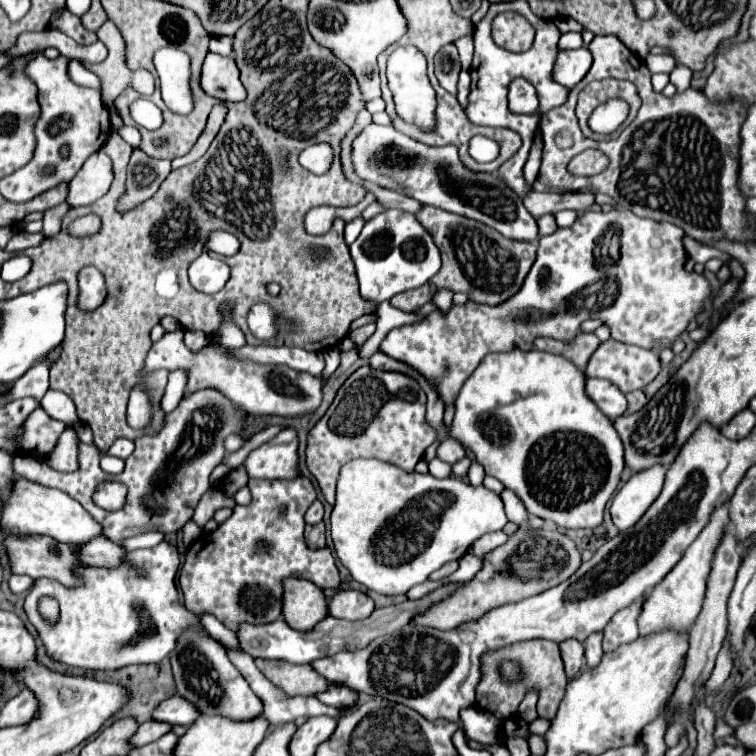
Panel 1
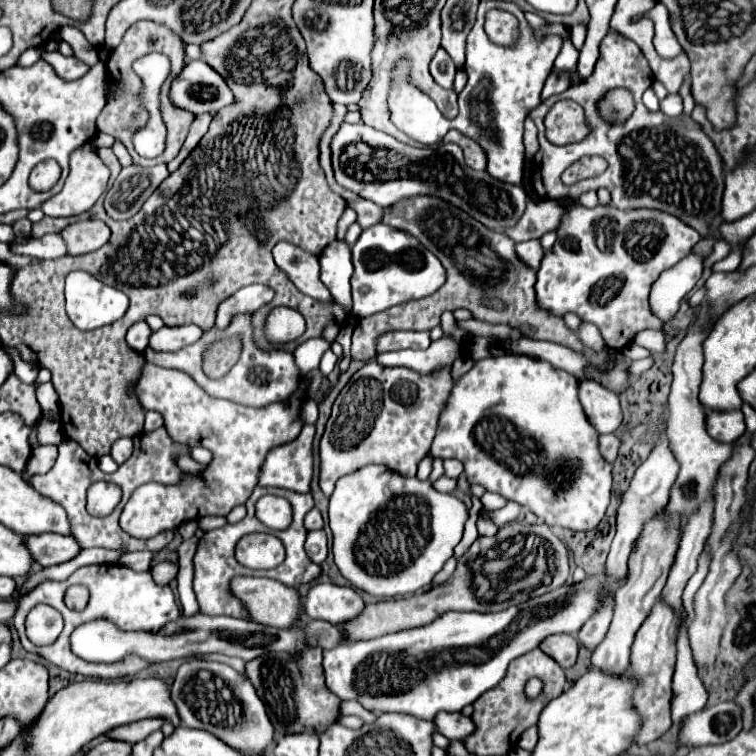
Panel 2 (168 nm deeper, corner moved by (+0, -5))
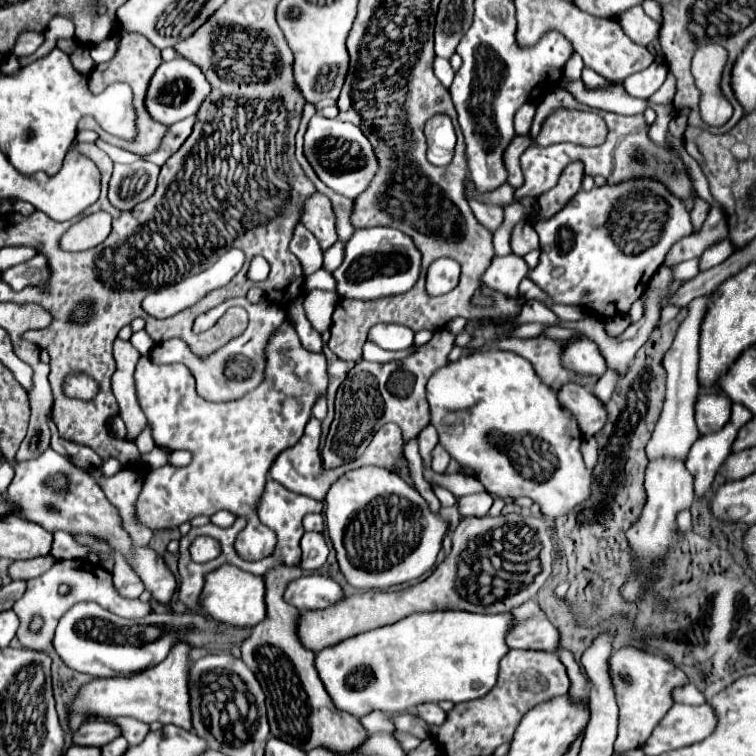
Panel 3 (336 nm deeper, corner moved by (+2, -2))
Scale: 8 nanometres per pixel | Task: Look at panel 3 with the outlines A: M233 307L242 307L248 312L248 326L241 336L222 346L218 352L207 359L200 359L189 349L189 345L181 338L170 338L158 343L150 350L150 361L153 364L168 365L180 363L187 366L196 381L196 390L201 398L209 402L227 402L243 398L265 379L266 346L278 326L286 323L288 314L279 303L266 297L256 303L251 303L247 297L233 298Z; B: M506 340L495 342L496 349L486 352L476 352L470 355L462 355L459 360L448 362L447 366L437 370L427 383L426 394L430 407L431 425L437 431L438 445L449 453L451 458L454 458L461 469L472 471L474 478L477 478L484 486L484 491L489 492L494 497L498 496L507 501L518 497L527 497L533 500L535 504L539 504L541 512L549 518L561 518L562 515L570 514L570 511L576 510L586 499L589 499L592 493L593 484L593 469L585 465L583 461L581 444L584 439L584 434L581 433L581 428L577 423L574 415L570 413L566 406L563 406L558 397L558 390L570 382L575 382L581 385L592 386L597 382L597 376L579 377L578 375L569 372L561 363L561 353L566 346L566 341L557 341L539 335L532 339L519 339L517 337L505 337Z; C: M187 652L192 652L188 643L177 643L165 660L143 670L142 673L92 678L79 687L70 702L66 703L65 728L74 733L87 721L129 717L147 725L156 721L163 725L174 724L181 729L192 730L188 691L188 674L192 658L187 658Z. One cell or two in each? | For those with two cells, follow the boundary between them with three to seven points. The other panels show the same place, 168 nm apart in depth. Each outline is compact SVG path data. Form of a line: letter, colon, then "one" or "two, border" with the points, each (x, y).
A: one
B: two, border (496, 349), (507, 349), (519, 353), (530, 363), (537, 376), (545, 384), (557, 390)
C: one

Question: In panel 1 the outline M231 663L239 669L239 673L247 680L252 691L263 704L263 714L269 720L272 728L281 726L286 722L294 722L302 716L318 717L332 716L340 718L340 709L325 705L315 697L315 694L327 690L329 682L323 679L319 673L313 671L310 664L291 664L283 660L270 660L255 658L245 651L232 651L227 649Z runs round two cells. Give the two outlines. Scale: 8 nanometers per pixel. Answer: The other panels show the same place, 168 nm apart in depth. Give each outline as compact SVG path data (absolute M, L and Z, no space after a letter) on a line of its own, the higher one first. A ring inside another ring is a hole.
M227 649L227 652L231 659L231 663L239 669L239 673L244 676L244 680L247 680L252 691L255 692L255 695L261 700L261 703L263 704L263 714L267 720L269 720L272 728L281 726L281 724L286 722L294 722L294 720L297 720L302 716L318 717L327 715L337 719L340 718L340 709L325 705L313 696L288 696L282 688L278 688L277 685L271 683L271 680L268 680L268 678L259 671L259 668L255 665L253 657L248 655L247 652L238 650L232 651L230 649Z
M255 658L255 665L271 683L288 696L313 696L327 690L329 682L313 671L310 664L291 664L283 660Z

